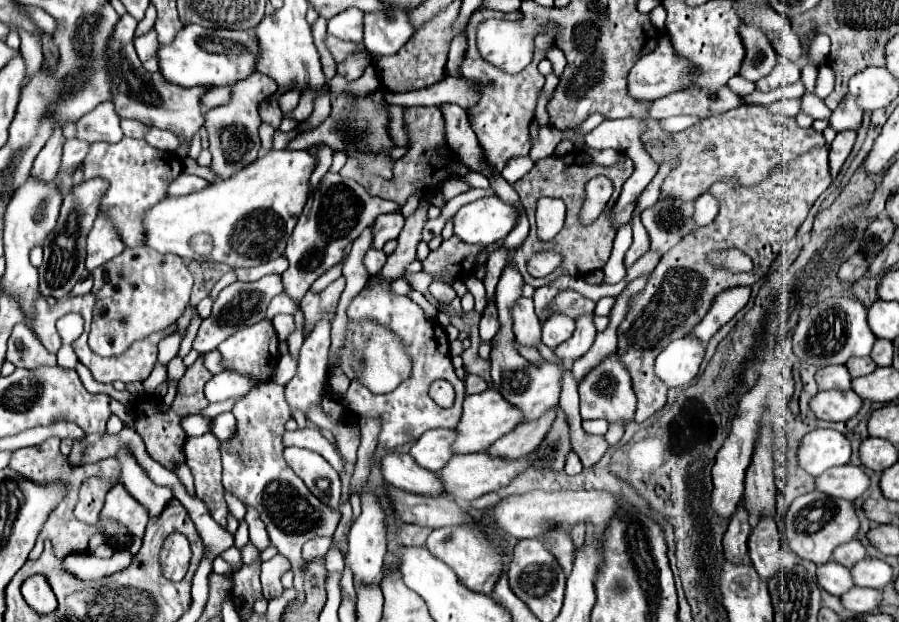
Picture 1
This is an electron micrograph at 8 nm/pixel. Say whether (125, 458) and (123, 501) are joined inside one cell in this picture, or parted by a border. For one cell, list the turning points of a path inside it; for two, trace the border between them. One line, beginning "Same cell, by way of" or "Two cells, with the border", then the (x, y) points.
Two cells, with the border (119, 480), (122, 480), (123, 486), (125, 486), (125, 488), (130, 492), (130, 495), (133, 495), (134, 499), (137, 499), (148, 510), (149, 518)

